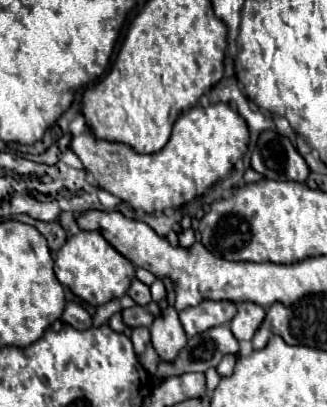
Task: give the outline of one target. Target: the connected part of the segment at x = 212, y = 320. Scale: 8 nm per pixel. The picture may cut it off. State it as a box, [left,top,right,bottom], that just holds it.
[179,299,237,337]

